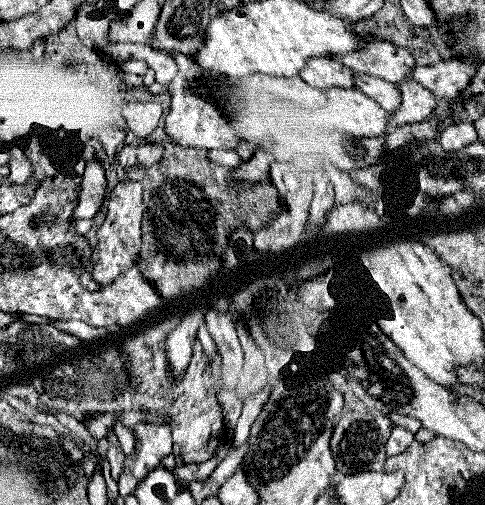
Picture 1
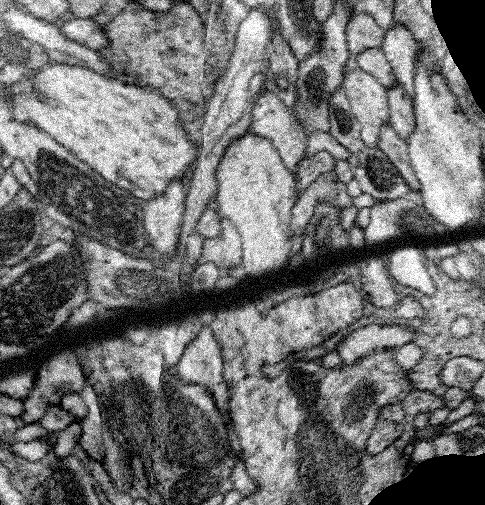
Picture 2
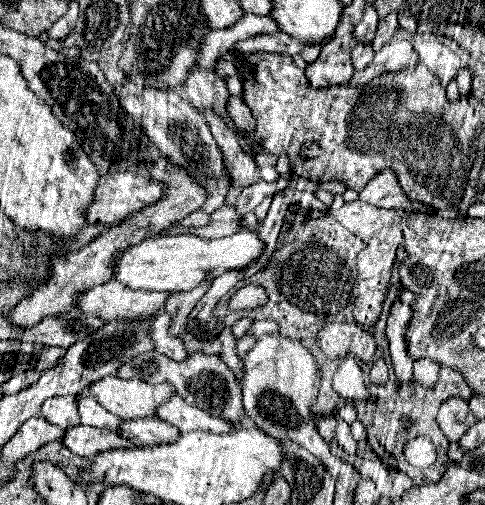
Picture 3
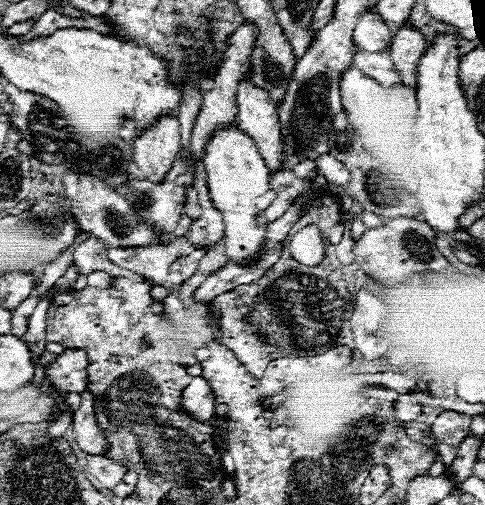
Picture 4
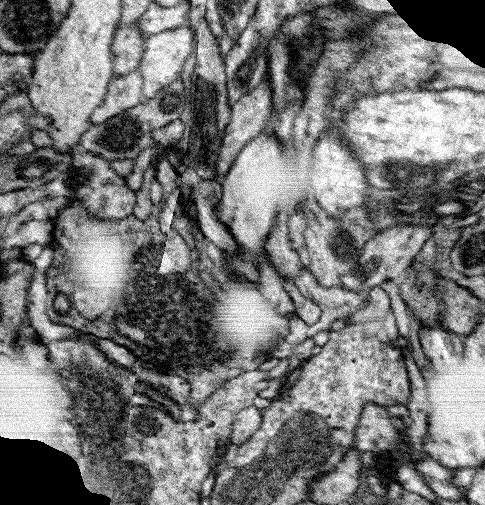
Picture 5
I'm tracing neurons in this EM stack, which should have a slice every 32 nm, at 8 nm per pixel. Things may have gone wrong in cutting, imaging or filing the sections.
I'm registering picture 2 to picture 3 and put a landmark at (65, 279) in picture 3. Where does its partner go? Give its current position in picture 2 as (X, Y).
(232, 85)

